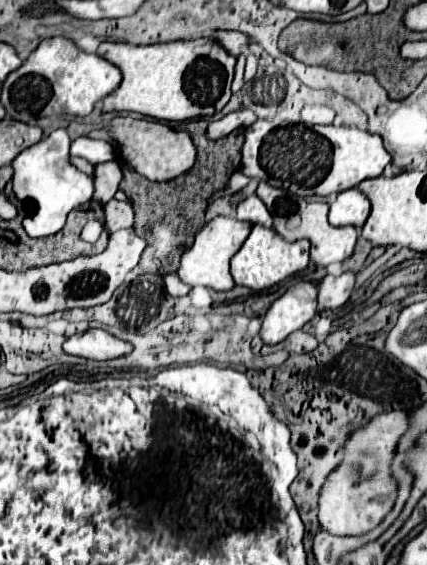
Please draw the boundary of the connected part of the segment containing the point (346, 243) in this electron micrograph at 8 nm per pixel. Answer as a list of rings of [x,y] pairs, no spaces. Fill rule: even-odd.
[[[260,182],[256,188],[256,196],[262,198],[262,202],[266,204],[266,208],[270,210],[272,218],[274,218],[274,230],[278,234],[282,234],[288,242],[296,242],[298,238],[308,238],[312,248],[310,248],[310,258],[314,264],[318,266],[328,266],[332,262],[342,262],[348,256],[352,256],[356,240],[358,240],[358,232],[354,226],[342,226],[342,228],[334,228],[328,224],[328,204],[326,202],[306,202],[300,196],[288,194],[286,190],[274,188],[266,182]]]

